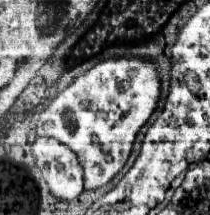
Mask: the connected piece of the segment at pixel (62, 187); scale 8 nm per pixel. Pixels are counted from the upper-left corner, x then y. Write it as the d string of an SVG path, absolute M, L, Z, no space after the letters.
M38 137L32 151L54 197L74 199L84 191L84 171L70 147Z

